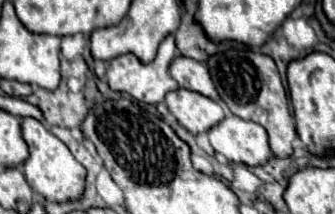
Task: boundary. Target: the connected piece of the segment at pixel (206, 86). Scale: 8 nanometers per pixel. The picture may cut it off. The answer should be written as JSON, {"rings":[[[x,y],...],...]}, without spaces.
{"rings":[[[178,55],[170,63],[170,75],[176,79],[176,83],[180,87],[186,87],[190,91],[198,91],[210,99],[218,99],[218,93],[214,91],[214,83],[212,83],[210,73],[206,71],[204,63],[190,59],[190,57],[184,57],[184,55]]]}

